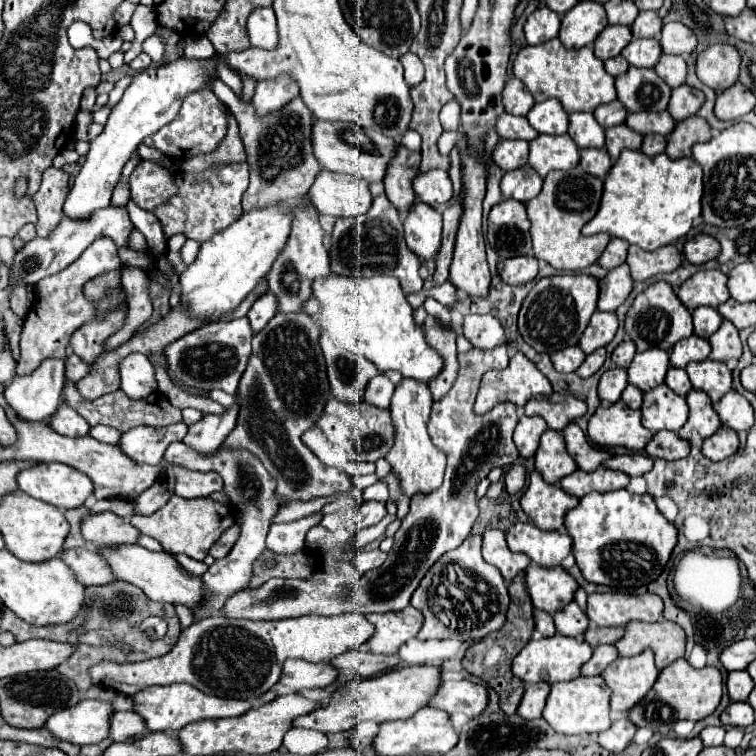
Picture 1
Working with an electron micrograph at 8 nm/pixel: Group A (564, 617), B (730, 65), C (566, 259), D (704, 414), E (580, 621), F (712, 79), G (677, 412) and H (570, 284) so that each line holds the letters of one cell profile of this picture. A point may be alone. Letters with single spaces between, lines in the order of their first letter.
A E
B F
C
D
G
H

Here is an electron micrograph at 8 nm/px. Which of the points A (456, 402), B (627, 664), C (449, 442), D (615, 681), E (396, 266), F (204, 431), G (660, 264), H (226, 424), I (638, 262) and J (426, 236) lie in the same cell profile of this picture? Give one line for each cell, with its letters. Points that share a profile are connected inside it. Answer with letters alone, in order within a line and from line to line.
A C
B D
E
F H
G I
J

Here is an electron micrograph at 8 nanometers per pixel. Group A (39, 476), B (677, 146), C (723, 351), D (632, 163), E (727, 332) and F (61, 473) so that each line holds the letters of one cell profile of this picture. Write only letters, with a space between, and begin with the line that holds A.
A F
B
C E
D

